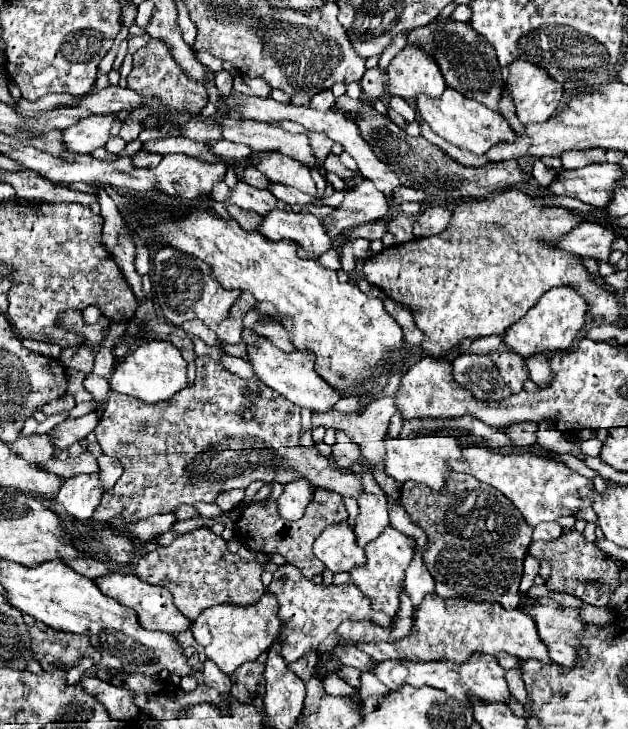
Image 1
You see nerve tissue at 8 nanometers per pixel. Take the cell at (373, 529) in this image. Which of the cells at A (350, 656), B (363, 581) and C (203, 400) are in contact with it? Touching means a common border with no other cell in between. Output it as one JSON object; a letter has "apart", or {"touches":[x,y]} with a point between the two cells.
{"A":"apart","B":{"touches":[377,536]},"C":{"touches":[361,485]}}

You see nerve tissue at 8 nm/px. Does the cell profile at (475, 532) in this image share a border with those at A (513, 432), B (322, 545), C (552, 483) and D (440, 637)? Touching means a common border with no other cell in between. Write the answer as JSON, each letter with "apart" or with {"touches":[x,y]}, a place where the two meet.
{"A":"apart","B":"apart","C":{"touches":[499,491]},"D":{"touches":[476,601]}}

